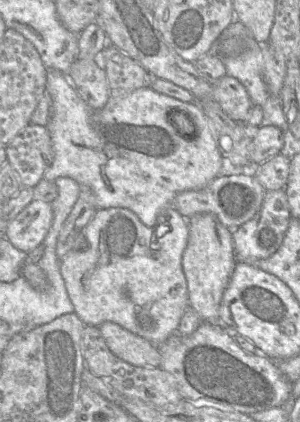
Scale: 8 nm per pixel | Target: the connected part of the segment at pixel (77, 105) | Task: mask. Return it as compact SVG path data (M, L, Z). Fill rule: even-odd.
M47 69L46 91L50 94L52 99L51 117L46 128L50 133L54 158L51 166L45 172L43 178L47 181L54 181L59 177L69 177L75 180L81 187L88 187L94 194L97 209L106 209L111 207L127 208L133 211L144 225L148 227L156 226L158 225L158 216L165 208L172 205L172 202L177 194L184 191L203 188L213 181L213 179L218 177L223 168L224 158L220 154L214 136L211 133L208 119L201 107L196 102L184 102L158 93L150 87L144 87L127 94L122 98L110 97L110 100L102 109L93 110L78 95L69 78L56 69ZM169 115L174 116L174 118L176 117L175 120L180 123L187 133L192 133L192 135L182 135L180 129L172 123Z

